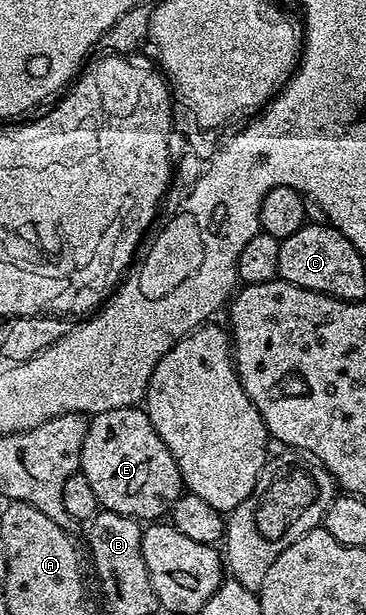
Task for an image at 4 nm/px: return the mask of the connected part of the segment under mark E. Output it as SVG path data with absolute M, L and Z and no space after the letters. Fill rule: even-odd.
M139 406L122 408L121 410L105 410L104 412L97 412L88 419L85 442L81 446L81 454L79 455L79 472L85 478L89 478L89 486L93 486L93 494L97 494L97 502L99 503L100 509L116 512L117 514L125 514L140 522L155 522L160 518L166 517L168 513L170 513L173 505L177 502L177 498L183 495L185 491L185 485L181 478L181 474L179 473L179 467L173 458L173 454L169 450L169 446L165 446L165 442L161 442L157 430L153 426L153 422L147 417L146 411Z

